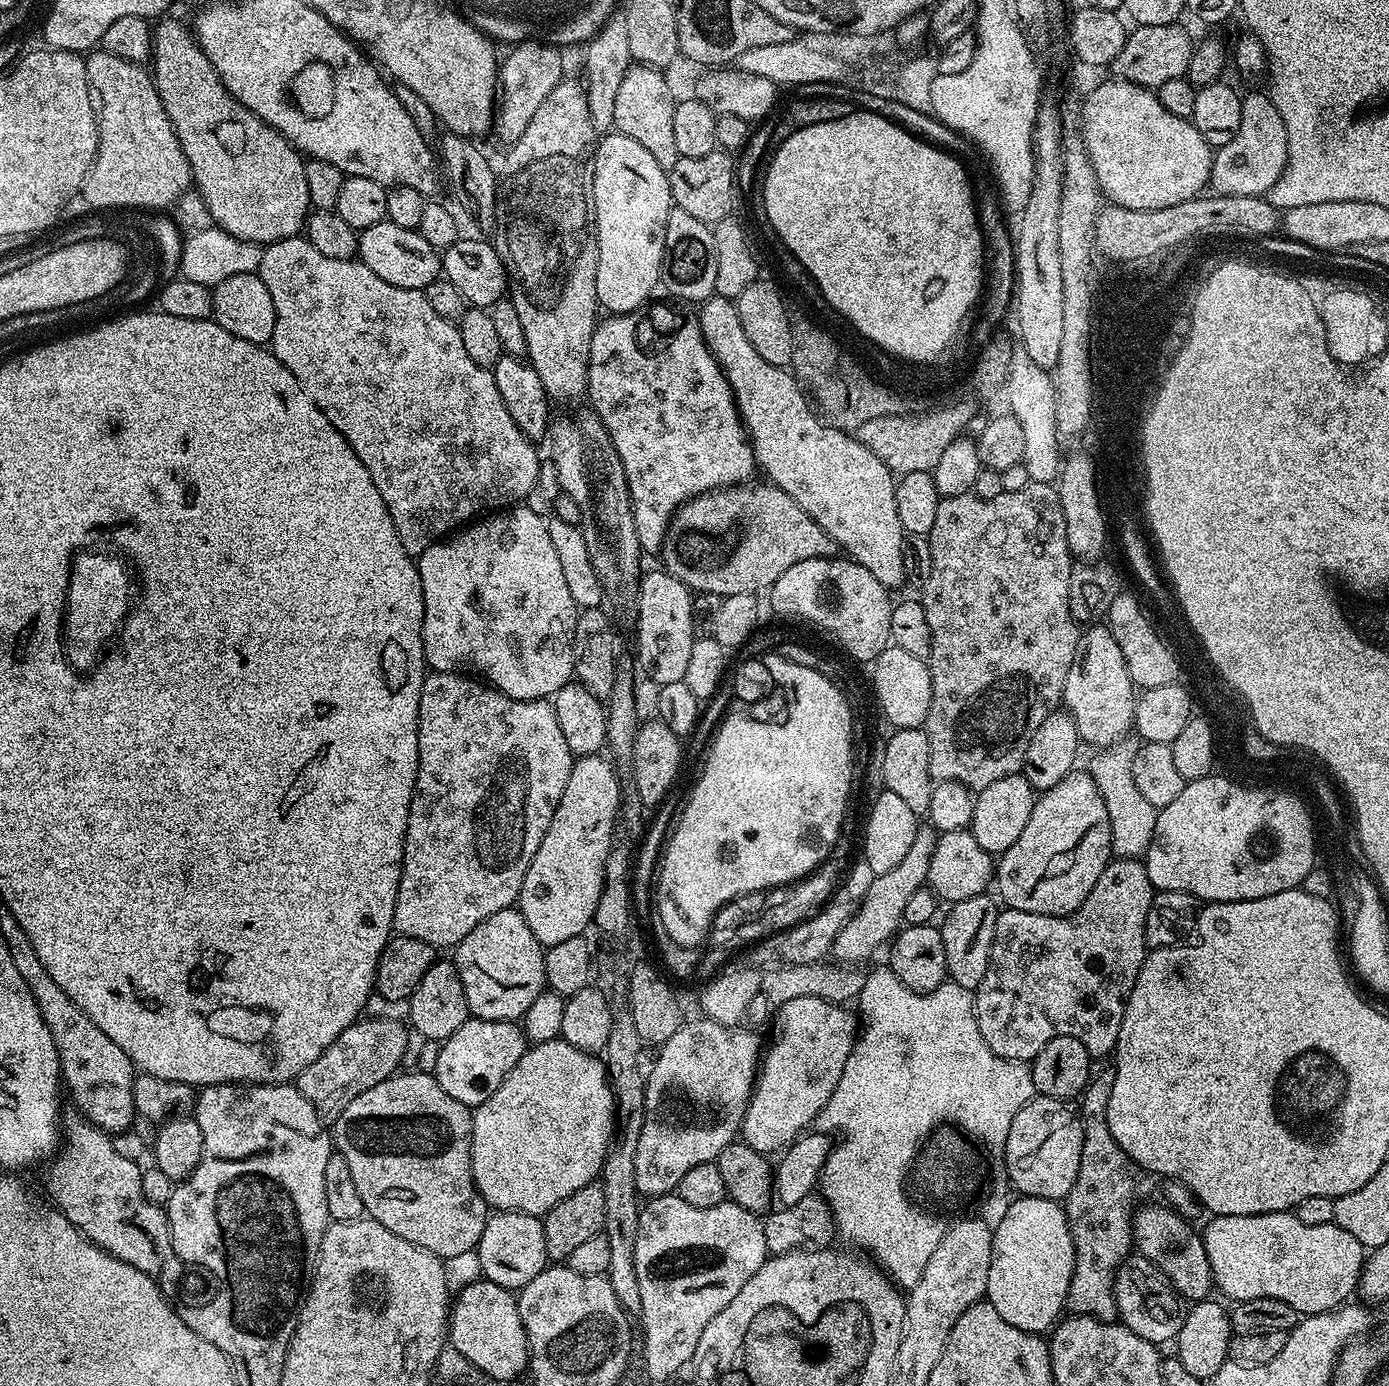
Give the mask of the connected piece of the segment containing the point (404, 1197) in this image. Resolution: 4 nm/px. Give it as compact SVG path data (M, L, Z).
M417 1070L403 1072L378 1082L378 1086L370 1086L370 1090L358 1094L358 1098L354 1098L354 1102L350 1102L350 1106L346 1106L346 1110L342 1110L340 1117L334 1121L334 1148L335 1151L343 1154L346 1162L350 1162L350 1174L354 1174L354 1186L358 1186L358 1198L362 1198L364 1211L371 1219L386 1226L386 1230L398 1234L398 1238L406 1238L406 1242L414 1242L414 1246L422 1246L433 1252L435 1256L451 1262L455 1256L464 1256L467 1252L471 1253L480 1243L482 1230L490 1215L489 1206L482 1198L480 1191L476 1189L476 1183L472 1177L473 1109L467 1104L458 1102L458 1098L450 1098L450 1094L446 1094L446 1090L442 1090L435 1075Z

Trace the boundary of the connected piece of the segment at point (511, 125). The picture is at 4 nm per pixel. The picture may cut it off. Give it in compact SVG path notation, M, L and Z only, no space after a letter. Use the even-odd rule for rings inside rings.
M524 42L519 46L513 47L512 53L508 57L503 57L502 63L498 68L498 132L500 128L500 136L505 142L511 142L522 138L522 134L526 130L526 126L530 126L530 118L534 118L534 113L538 111L538 106L542 106L542 102L546 102L546 94L550 94L550 90L554 90L554 86L558 86L558 82L565 79L564 72L564 56L559 47L545 46L543 43Z

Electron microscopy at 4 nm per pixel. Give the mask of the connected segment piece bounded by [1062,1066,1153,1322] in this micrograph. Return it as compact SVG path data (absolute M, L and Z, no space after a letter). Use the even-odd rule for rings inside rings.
M1108 1066L1099 1072L1100 1069L1089 1079L1078 1097L1078 1111L1084 1122L1082 1162L1078 1166L1078 1178L1074 1178L1070 1194L1062 1201L1076 1247L1066 1308L1073 1316L1093 1316L1112 1322L1118 1316L1114 1287L1116 1273L1120 1271L1124 1261L1129 1259L1134 1248L1134 1205L1151 1197L1148 1195L1152 1192L1153 1181L1149 1173L1138 1167L1126 1154L1126 1150L1122 1150L1118 1142L1114 1142L1114 1134L1110 1134L1110 1126L1106 1122L1106 1106L1110 1106L1110 1090L1114 1086L1116 1070L1115 1067Z

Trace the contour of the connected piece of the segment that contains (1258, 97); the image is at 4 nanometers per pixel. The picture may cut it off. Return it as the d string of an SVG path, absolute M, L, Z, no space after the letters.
M1267 91L1244 92L1240 98L1242 120L1238 122L1238 134L1226 142L1226 146L1215 149L1212 157L1212 173L1208 179L1211 191L1218 196L1264 196L1272 189L1274 182L1282 174L1288 161L1288 143L1286 142L1286 126L1282 122L1282 114L1278 114L1278 106L1274 106Z

